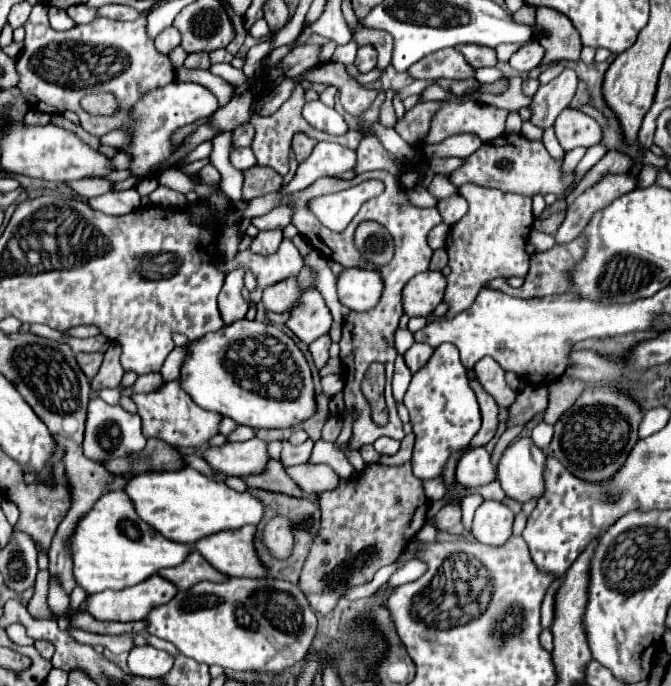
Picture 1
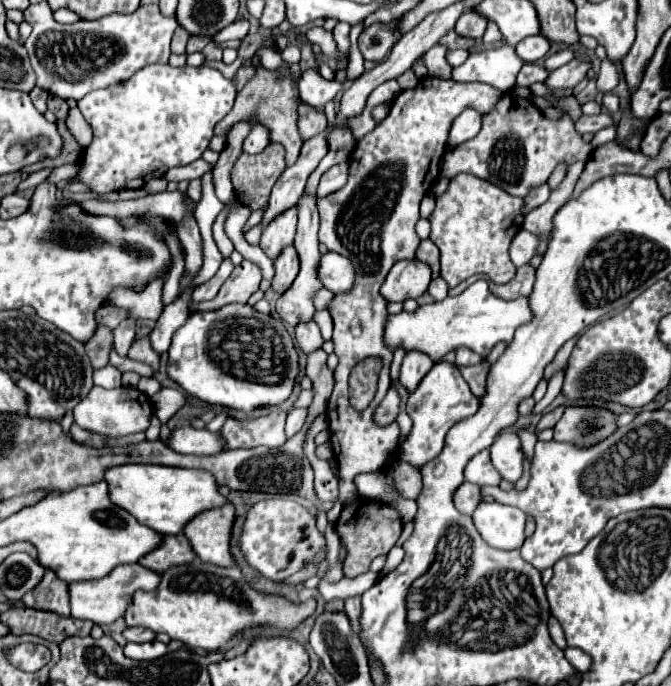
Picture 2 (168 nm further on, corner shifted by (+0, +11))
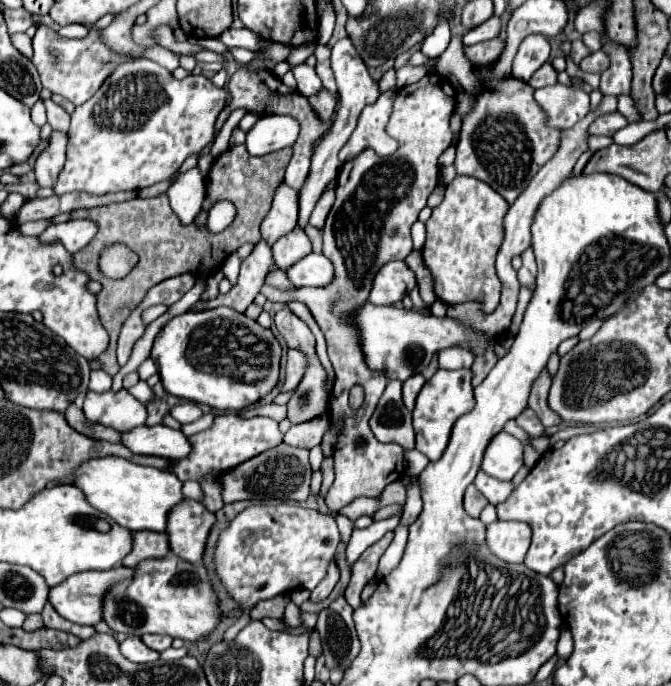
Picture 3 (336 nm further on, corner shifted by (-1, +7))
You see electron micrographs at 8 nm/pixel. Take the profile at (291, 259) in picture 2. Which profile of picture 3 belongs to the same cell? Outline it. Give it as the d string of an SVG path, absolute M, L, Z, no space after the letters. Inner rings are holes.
M296 226L292 232L288 232L286 236L274 242L272 252L274 252L276 266L280 270L286 270L290 268L290 264L294 264L294 260L300 260L302 256L312 252L312 242L306 236L306 232L300 226Z

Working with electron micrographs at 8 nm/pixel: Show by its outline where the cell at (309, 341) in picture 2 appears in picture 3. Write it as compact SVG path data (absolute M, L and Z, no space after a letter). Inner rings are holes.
M288 350L288 356L286 356L286 378L280 386L280 392L290 392L298 386L298 380L302 380L302 372L306 370L306 362L302 360L302 352L294 352L294 350Z

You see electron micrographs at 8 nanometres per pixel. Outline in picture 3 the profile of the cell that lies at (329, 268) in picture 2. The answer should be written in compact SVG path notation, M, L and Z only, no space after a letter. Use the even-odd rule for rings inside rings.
M308 254L286 270L294 286L326 286L334 278L334 266L324 254Z

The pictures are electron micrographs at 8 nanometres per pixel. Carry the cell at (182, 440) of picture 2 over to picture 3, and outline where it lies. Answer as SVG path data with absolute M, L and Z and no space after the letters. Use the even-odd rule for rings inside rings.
M138 426L122 432L120 442L132 452L142 456L160 456L166 460L182 458L190 452L190 442L180 430L156 426Z

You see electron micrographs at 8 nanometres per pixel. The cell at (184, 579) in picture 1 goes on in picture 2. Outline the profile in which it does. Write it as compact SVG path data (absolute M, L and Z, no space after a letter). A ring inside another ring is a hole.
M163 536L161 548L157 548L157 552L151 552L149 556L145 556L145 560L141 560L139 564L145 568L151 568L153 572L163 574L173 566L191 564L195 558L197 556L185 536Z

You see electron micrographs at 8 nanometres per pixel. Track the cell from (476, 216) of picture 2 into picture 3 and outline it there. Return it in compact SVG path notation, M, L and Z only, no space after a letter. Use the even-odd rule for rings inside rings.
M456 176L446 186L446 196L440 206L432 210L426 222L426 244L422 260L432 274L434 292L444 304L482 302L484 312L496 310L500 300L498 276L494 276L494 256L502 244L502 216L508 202L478 178Z

